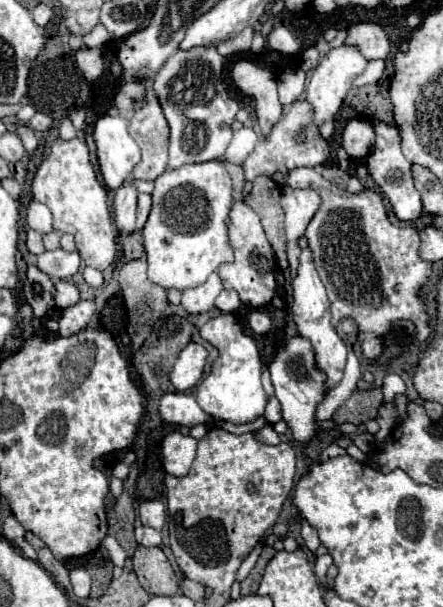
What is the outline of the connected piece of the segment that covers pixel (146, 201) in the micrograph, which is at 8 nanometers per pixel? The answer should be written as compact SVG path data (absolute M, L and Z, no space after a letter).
M141 193L139 203L137 203L137 225L139 225L139 229L143 229L149 211L151 211L151 197L147 193Z

